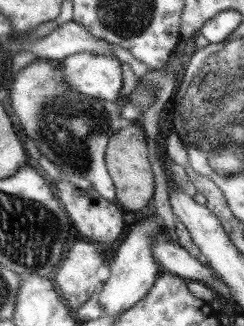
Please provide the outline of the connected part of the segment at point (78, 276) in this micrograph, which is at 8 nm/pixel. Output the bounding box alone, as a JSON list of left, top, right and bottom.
[55,237,104,310]

